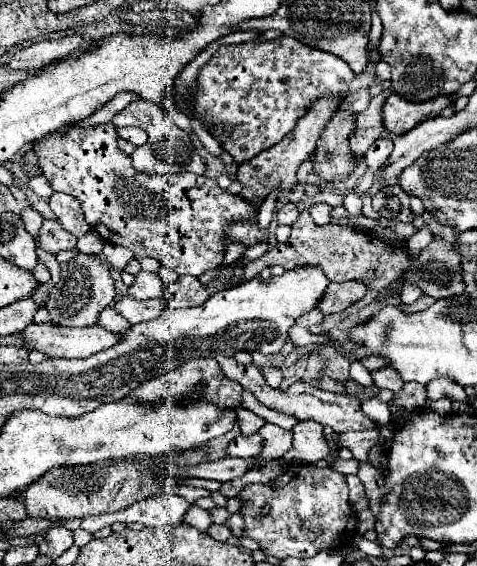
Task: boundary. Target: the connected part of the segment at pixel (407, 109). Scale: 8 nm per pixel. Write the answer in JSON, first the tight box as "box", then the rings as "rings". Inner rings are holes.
{"box":[383,94,453,134],"rings":[[[391,94],[391,98],[385,100],[383,106],[383,126],[387,132],[391,134],[405,134],[411,128],[415,128],[417,124],[439,116],[443,108],[449,106],[449,102],[453,100],[453,96],[441,96],[441,98],[433,98],[429,102],[419,102],[419,104],[411,104],[403,98],[399,98],[397,94]]]}

